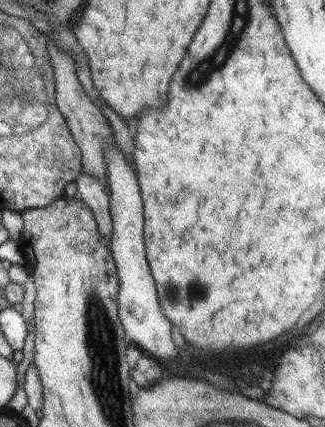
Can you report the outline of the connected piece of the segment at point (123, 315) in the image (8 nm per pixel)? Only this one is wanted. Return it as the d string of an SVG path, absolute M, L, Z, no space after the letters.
M103 144L103 157L106 161L107 188L109 192L108 212L112 220L111 258L116 268L119 289L116 298L117 317L123 328L125 339L129 345L137 345L156 356L158 360L172 360L178 350L170 338L170 322L162 318L154 280L150 276L150 268L146 264L143 234L143 204L139 184L133 167L126 164L122 153L113 144Z

